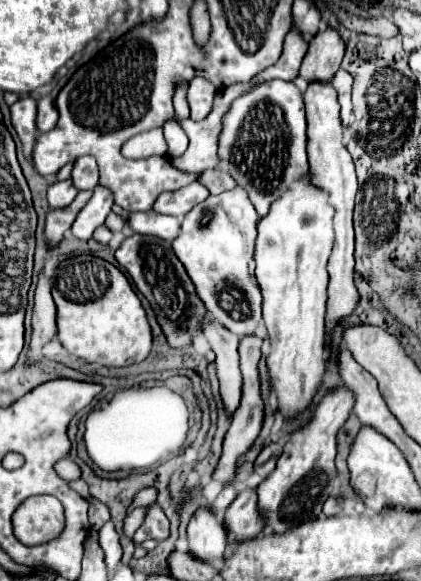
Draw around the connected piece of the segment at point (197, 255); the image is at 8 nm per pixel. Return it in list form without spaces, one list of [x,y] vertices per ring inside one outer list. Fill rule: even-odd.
[[[233,189],[227,191],[227,195],[211,195],[205,203],[193,207],[193,211],[189,211],[181,223],[179,237],[173,241],[173,251],[185,265],[207,311],[237,337],[253,335],[261,321],[261,289],[255,279],[253,261],[257,237],[255,225],[257,211],[251,205],[249,195],[245,195],[243,189]],[[221,283],[237,283],[237,287],[245,291],[245,299],[249,299],[249,313],[245,313],[245,319],[233,319],[225,307],[217,307],[217,287],[221,287]]]

